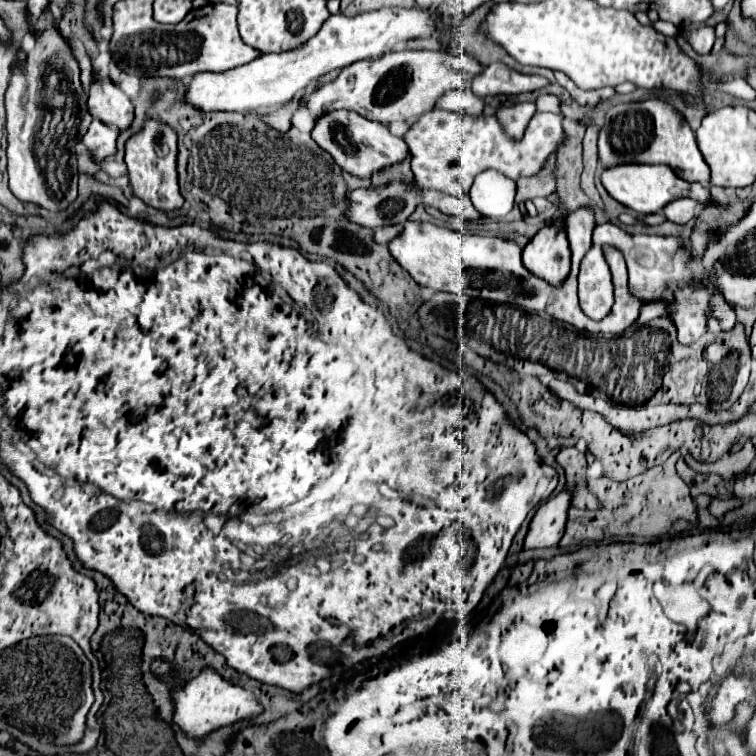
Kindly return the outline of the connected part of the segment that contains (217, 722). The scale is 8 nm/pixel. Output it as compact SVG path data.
M210 668L204 670L198 678L186 682L182 690L176 690L174 704L176 704L174 722L192 738L202 738L208 732L214 732L216 728L232 724L236 720L250 720L264 710L250 692L228 684L220 674L216 674Z

